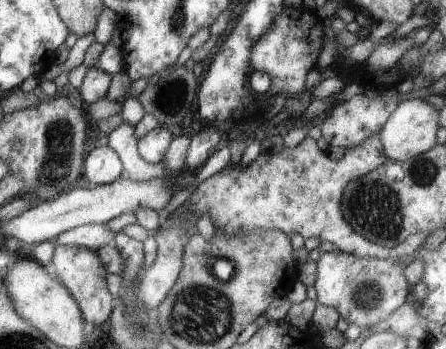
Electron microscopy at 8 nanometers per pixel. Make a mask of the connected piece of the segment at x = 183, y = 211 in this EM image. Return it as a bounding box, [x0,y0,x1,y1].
[136,135,426,309]

